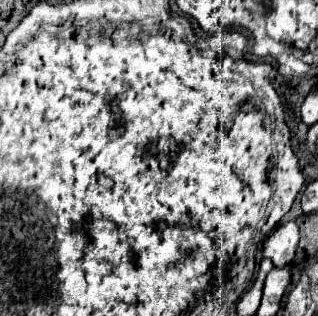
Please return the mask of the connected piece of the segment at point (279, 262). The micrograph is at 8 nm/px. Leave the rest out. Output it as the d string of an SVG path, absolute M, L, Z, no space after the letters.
M286 222L278 230L270 234L270 238L264 240L262 252L266 258L274 262L274 266L286 266L296 256L300 242L300 228L296 222Z

